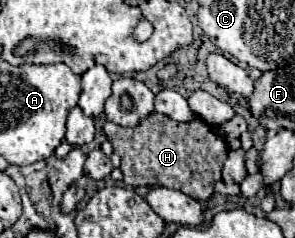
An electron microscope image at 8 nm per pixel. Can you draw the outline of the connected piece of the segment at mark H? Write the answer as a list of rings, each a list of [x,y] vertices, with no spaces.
[[[153,112],[135,128],[105,122],[103,132],[107,134],[107,140],[113,144],[115,152],[121,156],[121,172],[127,186],[163,184],[181,190],[199,202],[205,202],[213,196],[213,184],[221,180],[223,162],[227,160],[229,152],[225,136],[197,114],[191,122],[175,122]]]

